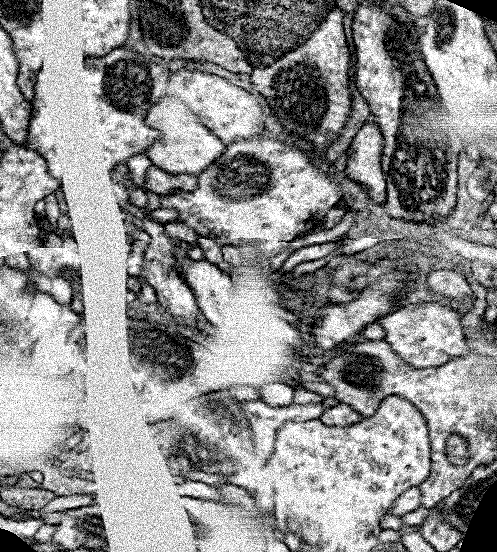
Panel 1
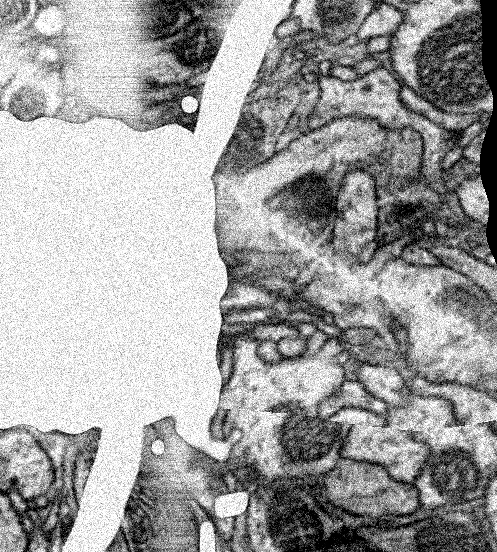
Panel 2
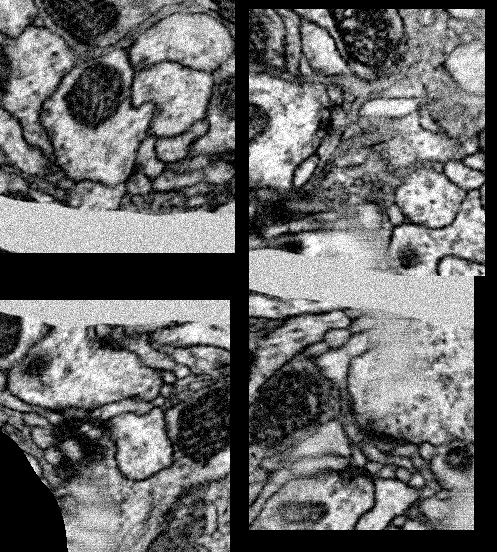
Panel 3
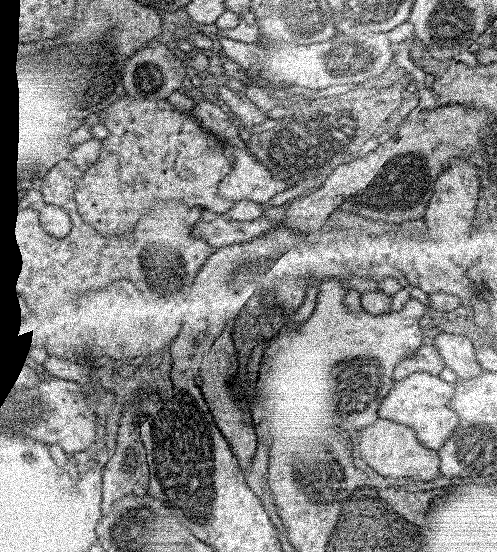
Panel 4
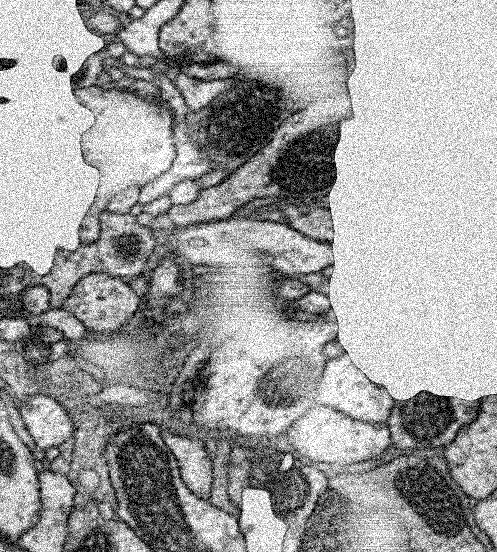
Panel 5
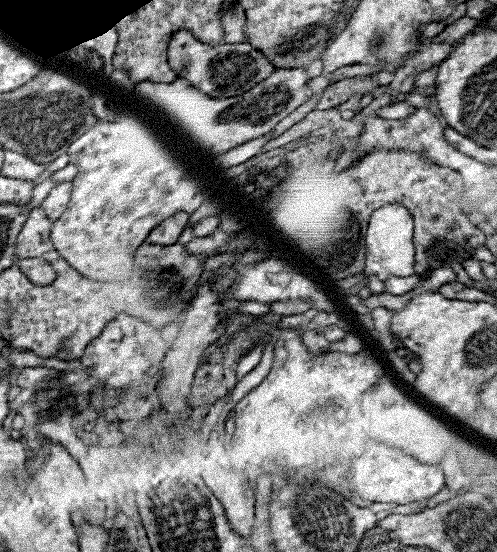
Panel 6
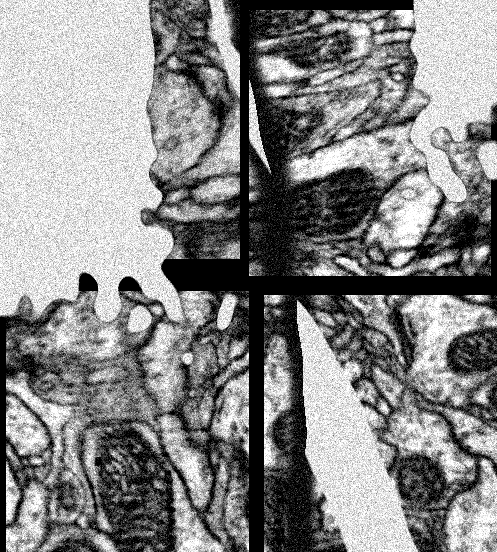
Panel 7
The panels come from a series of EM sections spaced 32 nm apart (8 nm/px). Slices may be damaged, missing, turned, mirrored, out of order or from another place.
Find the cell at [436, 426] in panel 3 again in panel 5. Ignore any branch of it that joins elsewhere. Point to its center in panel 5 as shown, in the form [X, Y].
[93, 144]

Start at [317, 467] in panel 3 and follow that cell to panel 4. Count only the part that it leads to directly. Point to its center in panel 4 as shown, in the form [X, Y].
[261, 97]

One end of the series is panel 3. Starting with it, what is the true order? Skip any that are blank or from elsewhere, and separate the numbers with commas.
3, 5, 1, 6, 7, 2, 4

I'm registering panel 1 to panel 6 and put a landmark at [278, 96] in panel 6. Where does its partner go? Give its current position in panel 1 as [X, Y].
[78, 526]

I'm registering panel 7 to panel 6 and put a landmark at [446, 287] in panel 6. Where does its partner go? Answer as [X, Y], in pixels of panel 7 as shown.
[442, 269]

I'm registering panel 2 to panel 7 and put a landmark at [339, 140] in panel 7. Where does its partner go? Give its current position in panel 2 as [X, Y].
[285, 145]

